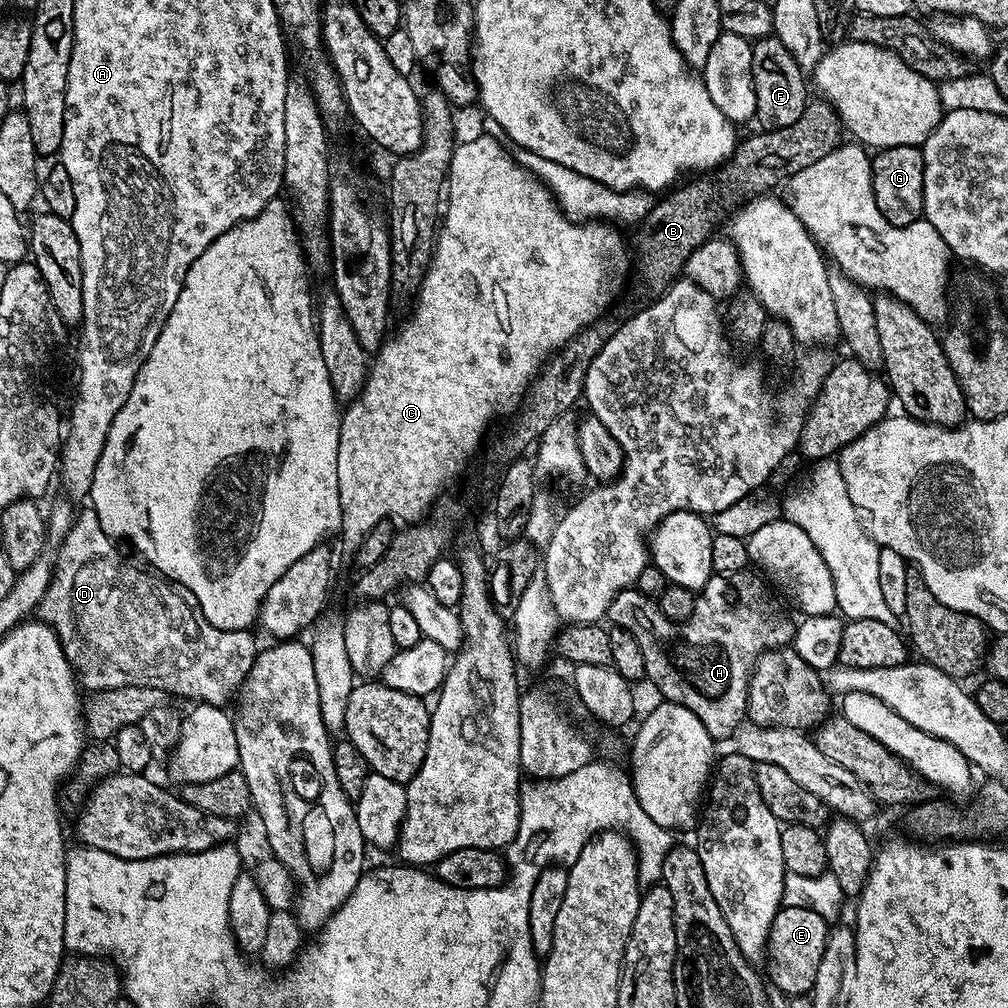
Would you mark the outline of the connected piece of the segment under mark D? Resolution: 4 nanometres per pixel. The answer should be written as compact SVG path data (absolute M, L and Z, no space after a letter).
M84 506L81 512L79 509L72 528L59 541L60 553L54 556L51 584L36 611L37 617L56 631L79 683L92 692L138 686L156 688L162 694L186 696L190 702L227 705L227 700L231 701L239 693L240 685L256 661L258 643L251 636L253 633L242 628L222 630L214 626L202 614L194 594L180 580L148 566L139 568L131 564L124 560L116 544L102 530L98 514L91 506Z

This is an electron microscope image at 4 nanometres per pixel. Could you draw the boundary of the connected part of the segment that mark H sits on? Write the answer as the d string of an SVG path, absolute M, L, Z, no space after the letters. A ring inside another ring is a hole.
M752 570L735 572L734 574L714 574L708 579L707 586L696 596L696 605L690 614L690 618L683 622L674 622L670 618L666 618L666 614L662 614L659 603L657 603L653 597L642 595L640 589L633 586L631 588L623 588L622 591L612 599L608 607L608 616L612 618L616 616L615 623L619 625L619 627L627 628L628 631L632 632L638 642L638 646L642 646L642 658L646 658L646 670L644 671L644 675L649 681L652 679L653 686L664 695L661 697L663 697L665 701L686 706L686 710L693 712L698 718L698 722L702 722L702 726L706 726L706 730L711 734L713 741L727 741L732 733L735 732L741 724L745 723L748 710L748 684L752 680L752 672L756 669L756 659L762 655L763 652L769 652L775 648L789 647L792 643L792 637L796 635L796 624L794 620L788 617L787 610L772 597L771 591L773 592L773 589Z

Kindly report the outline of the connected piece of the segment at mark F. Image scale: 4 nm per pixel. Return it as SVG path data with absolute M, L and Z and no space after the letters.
M771 34L765 36L763 39L757 39L752 46L752 73L754 74L754 98L756 99L756 114L754 117L755 123L760 123L759 127L767 131L780 130L782 127L791 126L794 122L797 122L798 118L801 118L803 111L806 110L810 101L810 95L808 95L808 88L810 92L810 84L806 79L805 69L798 66L798 62L794 58L794 54L790 54L790 50L786 50L786 46L782 46L782 42L776 35Z

